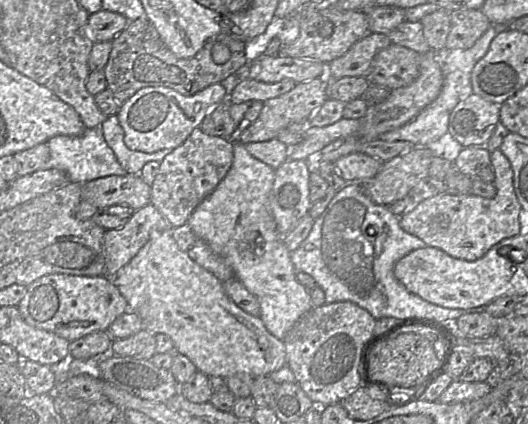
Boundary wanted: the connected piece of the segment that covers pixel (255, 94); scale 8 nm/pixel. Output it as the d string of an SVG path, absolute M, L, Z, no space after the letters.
M244 79L231 93L229 102L240 104L249 101L262 101L278 97L292 90L296 82L285 79L276 83L265 83L262 81Z

